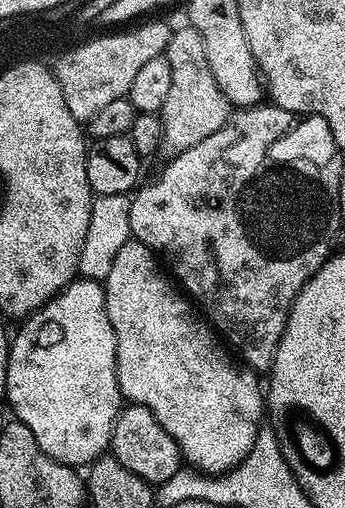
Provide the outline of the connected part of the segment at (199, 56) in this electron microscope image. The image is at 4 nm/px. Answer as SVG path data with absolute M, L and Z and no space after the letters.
M182 24L182 29L174 28L169 34L169 42L164 57L171 63L171 88L164 101L159 118L161 120L160 148L176 155L195 147L207 135L215 135L219 127L227 123L231 112L229 100L219 91L215 75L207 63L207 47L203 47L203 35L191 24Z

